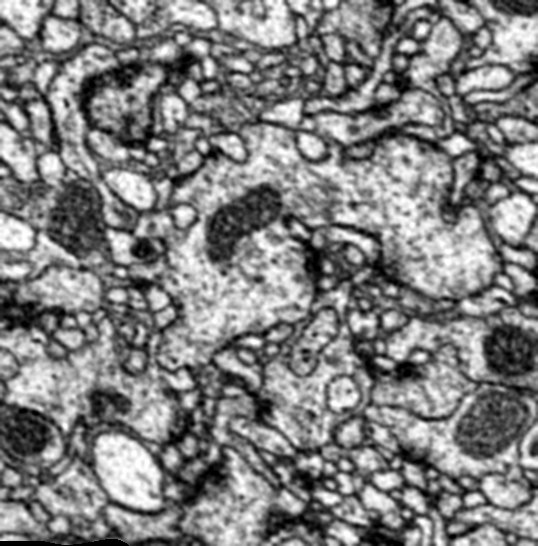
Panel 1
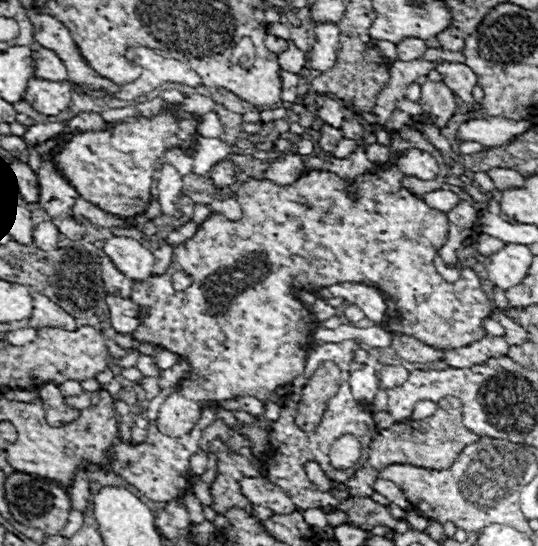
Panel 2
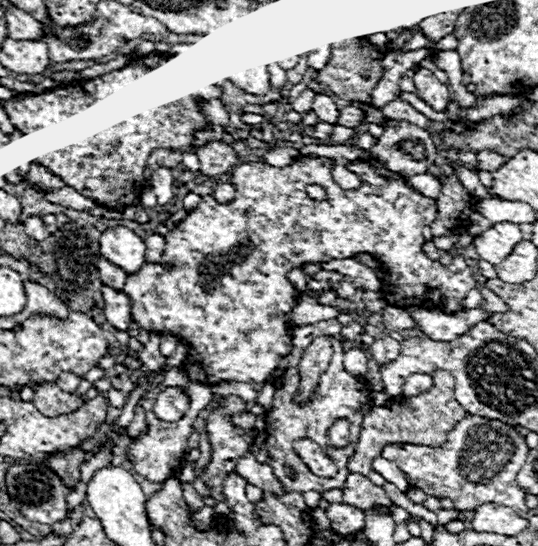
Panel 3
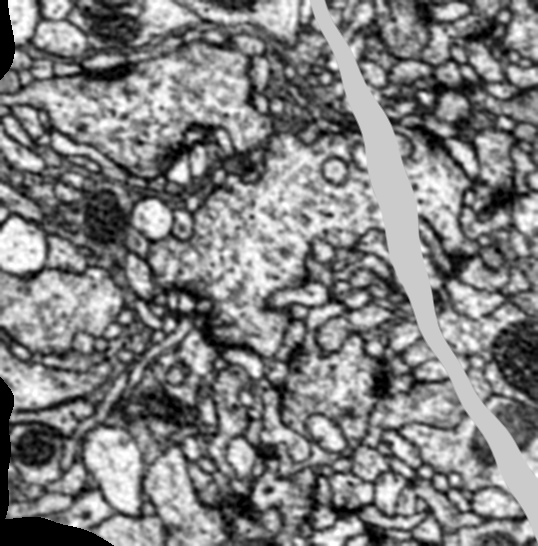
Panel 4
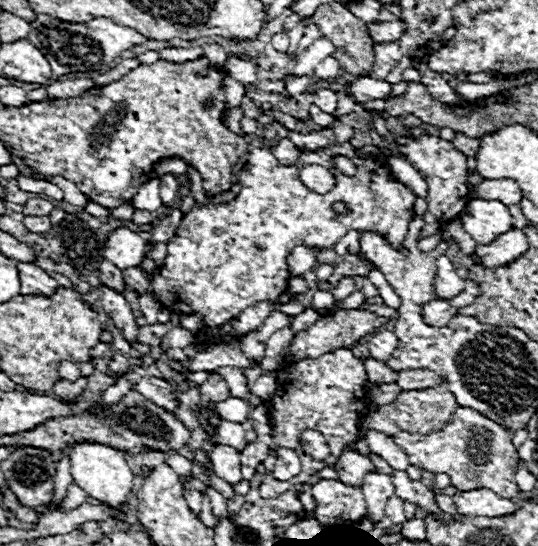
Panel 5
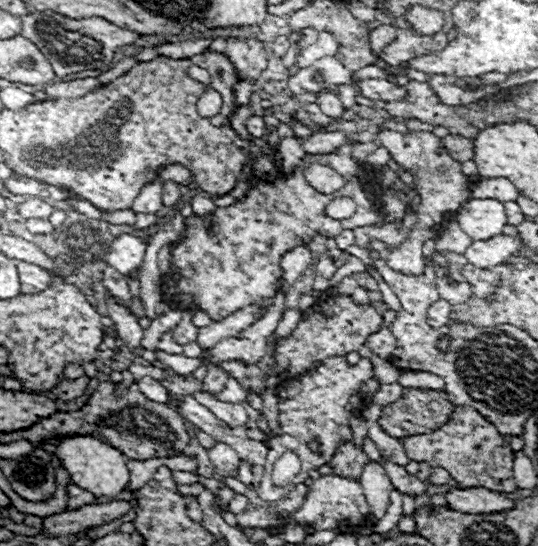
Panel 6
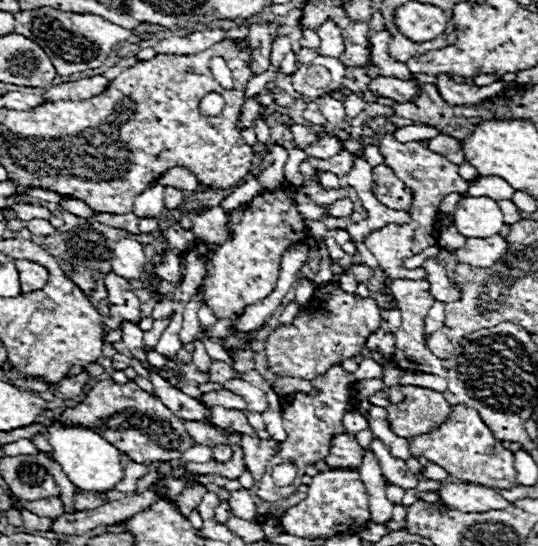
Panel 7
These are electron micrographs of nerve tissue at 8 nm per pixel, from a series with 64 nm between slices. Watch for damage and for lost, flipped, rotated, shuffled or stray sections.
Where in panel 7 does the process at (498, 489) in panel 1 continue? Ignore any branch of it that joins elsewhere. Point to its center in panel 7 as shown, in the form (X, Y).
(468, 498)

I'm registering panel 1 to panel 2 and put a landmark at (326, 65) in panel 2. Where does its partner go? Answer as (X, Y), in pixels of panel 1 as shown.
(335, 7)

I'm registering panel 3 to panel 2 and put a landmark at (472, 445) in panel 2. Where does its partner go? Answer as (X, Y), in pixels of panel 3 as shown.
(465, 422)

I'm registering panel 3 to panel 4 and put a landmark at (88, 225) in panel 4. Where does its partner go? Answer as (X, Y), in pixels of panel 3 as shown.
(64, 266)

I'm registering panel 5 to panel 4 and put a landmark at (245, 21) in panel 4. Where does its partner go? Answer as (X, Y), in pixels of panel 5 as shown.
(203, 42)

